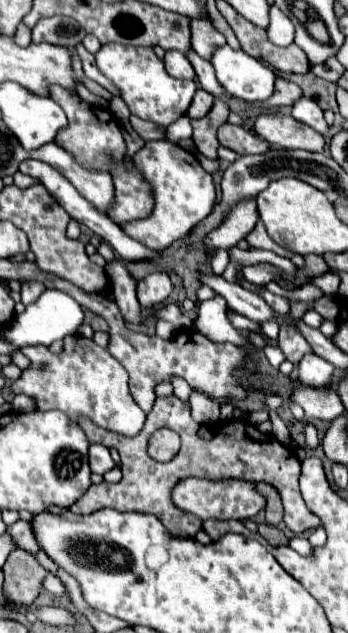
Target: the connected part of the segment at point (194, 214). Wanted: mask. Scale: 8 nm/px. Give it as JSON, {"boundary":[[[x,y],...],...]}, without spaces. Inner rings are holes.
{"boundary":[[[146,142],[142,150],[134,154],[134,162],[146,174],[146,180],[154,188],[156,208],[150,218],[132,222],[130,226],[122,226],[126,234],[138,238],[150,250],[164,250],[172,242],[182,240],[198,222],[202,222],[214,208],[216,190],[212,176],[200,166],[194,154],[186,152],[178,144],[172,142]]]}

